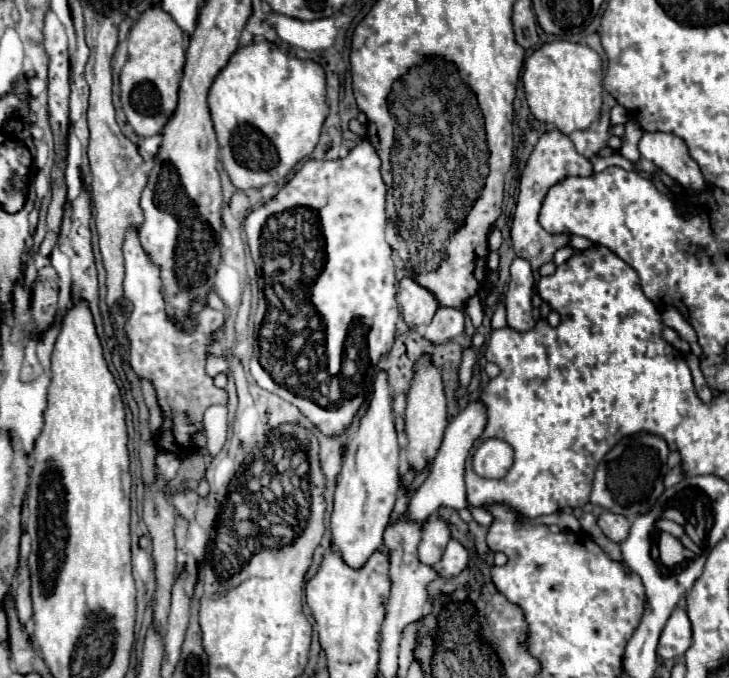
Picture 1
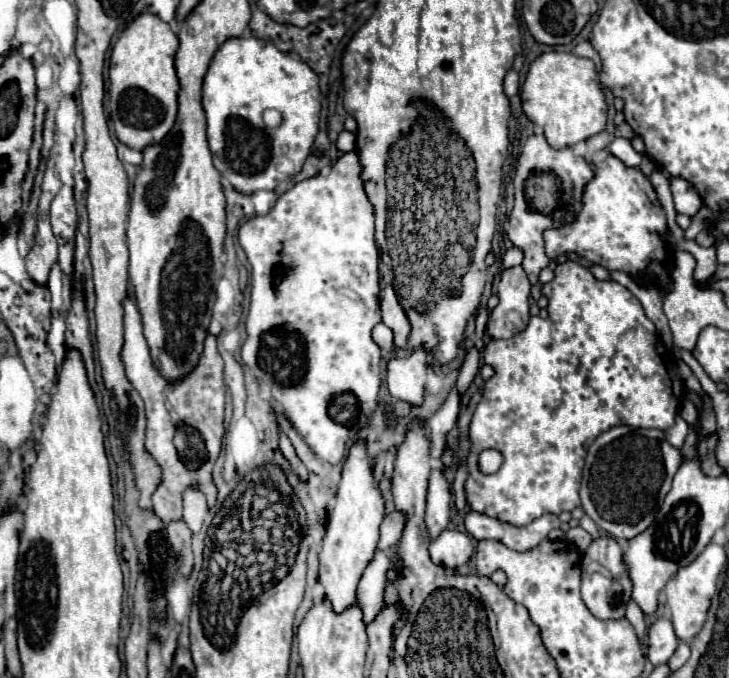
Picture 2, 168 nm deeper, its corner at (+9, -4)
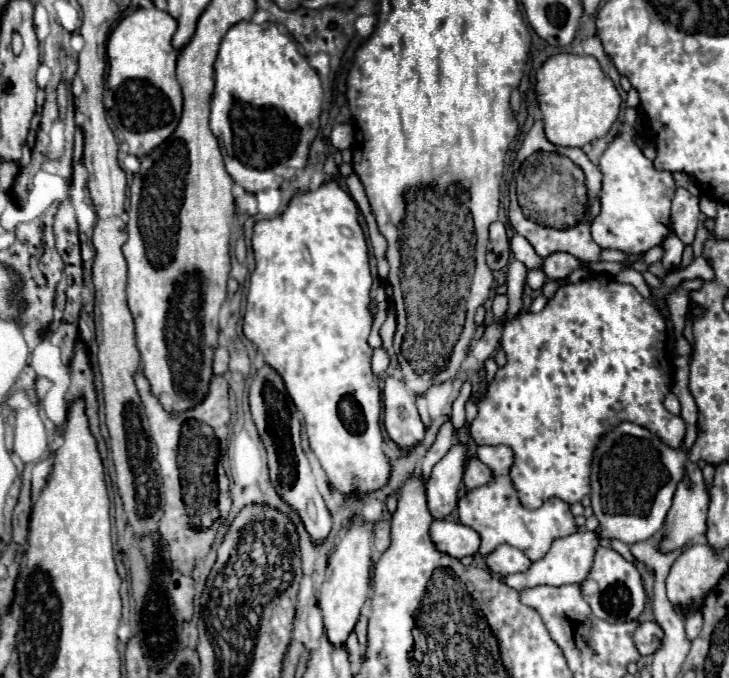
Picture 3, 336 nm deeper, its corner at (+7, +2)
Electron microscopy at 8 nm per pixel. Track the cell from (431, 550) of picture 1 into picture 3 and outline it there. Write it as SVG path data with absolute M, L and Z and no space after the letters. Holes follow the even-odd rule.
M452 446L448 454L434 464L430 480L426 484L426 500L432 518L446 518L458 504L458 488L466 466L466 448Z

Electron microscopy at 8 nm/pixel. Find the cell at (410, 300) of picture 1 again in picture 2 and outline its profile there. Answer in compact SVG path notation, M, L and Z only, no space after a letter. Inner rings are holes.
M386 286L382 290L380 306L382 306L384 324L394 332L394 348L404 348L408 340L408 332L410 332L410 322L406 318L406 312L398 304L398 298L392 286Z

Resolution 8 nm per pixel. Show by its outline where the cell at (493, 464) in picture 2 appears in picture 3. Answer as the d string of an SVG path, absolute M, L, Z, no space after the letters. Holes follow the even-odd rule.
M480 446L476 450L478 458L492 468L494 480L488 484L468 491L458 501L458 518L462 524L470 526L480 534L480 554L486 556L498 544L510 544L522 550L532 562L540 560L556 538L574 534L578 528L574 526L574 516L570 506L562 500L546 500L536 510L526 510L520 504L512 504L516 500L514 486L510 482L509 471L512 466L512 450L508 446Z

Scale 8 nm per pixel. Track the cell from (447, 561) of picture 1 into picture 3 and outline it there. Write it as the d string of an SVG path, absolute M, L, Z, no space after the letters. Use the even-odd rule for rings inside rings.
M434 520L430 528L430 538L434 546L452 556L452 558L464 558L478 552L480 536L464 524L452 522L452 520Z

